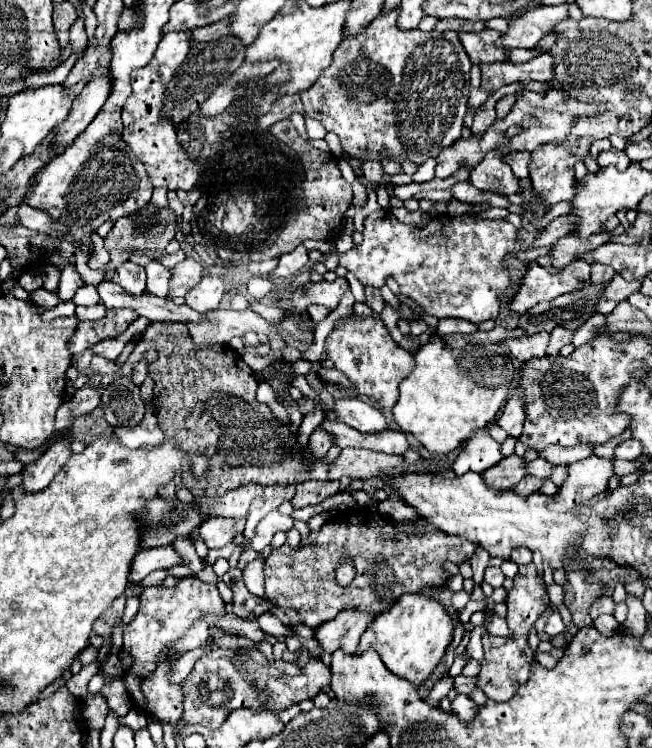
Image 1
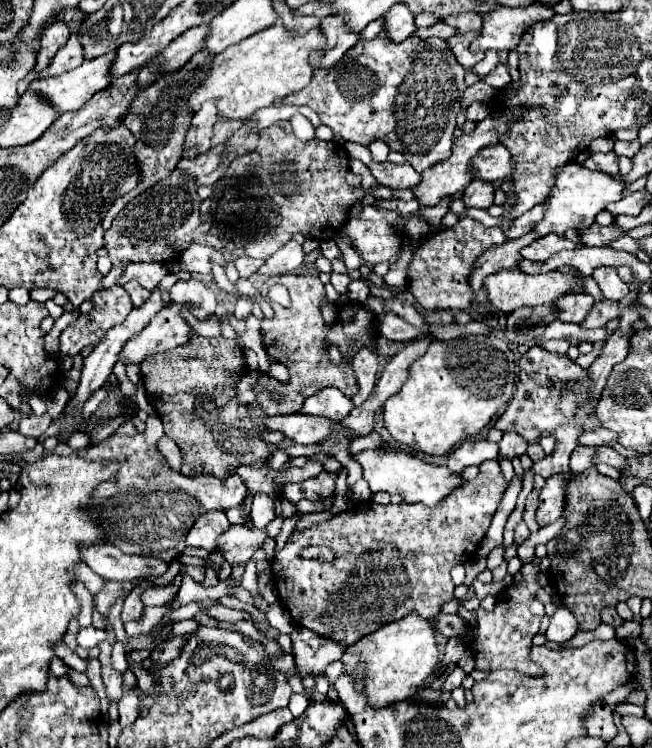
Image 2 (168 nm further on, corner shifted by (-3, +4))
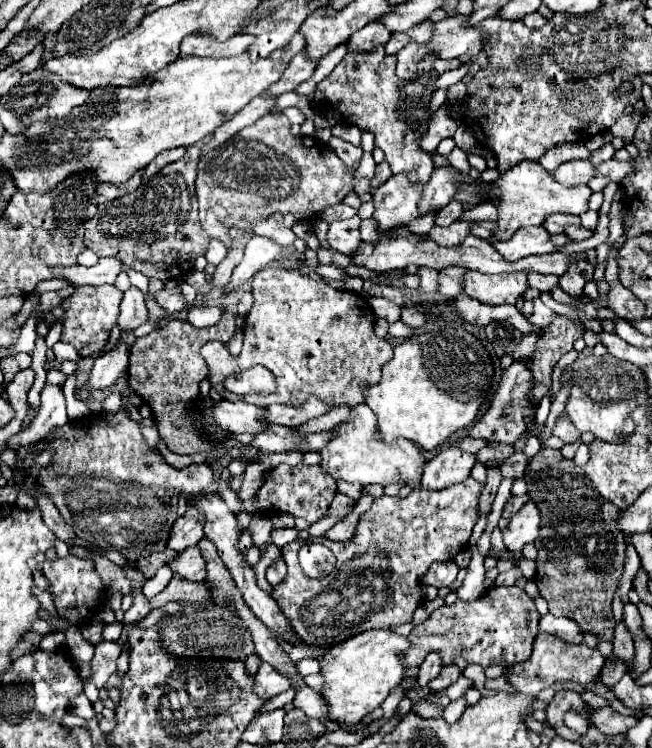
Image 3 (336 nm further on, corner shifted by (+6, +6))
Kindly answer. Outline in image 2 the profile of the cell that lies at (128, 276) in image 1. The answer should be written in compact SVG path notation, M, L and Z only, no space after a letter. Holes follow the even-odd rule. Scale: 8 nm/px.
M130 280L128 284L124 284L124 290L130 294L132 304L134 304L136 308L138 308L138 306L142 306L142 304L148 300L148 296L150 296L150 290L146 290L144 286L136 284L136 280Z

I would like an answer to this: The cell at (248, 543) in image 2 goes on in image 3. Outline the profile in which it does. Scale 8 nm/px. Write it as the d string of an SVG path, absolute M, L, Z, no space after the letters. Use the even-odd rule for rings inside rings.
M197 546L179 552L171 562L173 576L189 582L203 582L206 579L206 561Z

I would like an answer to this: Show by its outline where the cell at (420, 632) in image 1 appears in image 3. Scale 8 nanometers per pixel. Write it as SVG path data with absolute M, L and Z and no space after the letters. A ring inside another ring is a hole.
M367 630L335 644L321 660L319 674L323 674L321 698L329 706L329 718L339 726L353 728L363 716L373 712L403 680L403 664L399 652L409 648L409 640L391 630Z

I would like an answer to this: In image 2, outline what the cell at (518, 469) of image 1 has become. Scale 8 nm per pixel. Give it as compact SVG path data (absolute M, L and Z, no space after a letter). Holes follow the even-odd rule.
M488 460L480 464L476 480L466 482L436 508L424 508L422 504L408 502L382 506L368 500L354 504L350 510L340 512L326 522L314 524L312 528L294 530L286 546L276 552L272 562L278 600L288 606L288 612L296 622L318 632L320 636L334 638L344 644L354 644L362 636L410 614L412 610L416 610L422 618L432 620L446 602L454 600L454 582L450 578L450 570L456 564L468 562L470 552L476 552L502 500L504 490L506 480L500 470L500 462ZM308 546L328 546L336 552L336 558L332 562L302 558L300 550Z

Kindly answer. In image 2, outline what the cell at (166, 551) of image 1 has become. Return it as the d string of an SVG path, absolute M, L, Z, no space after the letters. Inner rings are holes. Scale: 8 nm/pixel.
M114 544L90 546L82 552L82 560L102 578L132 582L148 576L162 576L168 570L168 562L158 558L146 558L138 554L124 554Z

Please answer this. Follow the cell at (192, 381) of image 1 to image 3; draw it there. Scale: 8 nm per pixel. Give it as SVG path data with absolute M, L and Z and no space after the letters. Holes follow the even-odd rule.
M225 310L219 322L225 322L225 324L215 324L211 328L195 328L185 320L169 320L159 330L153 330L151 334L137 338L131 348L129 386L133 388L135 394L139 394L145 400L145 404L151 406L161 440L175 454L215 452L215 446L211 446L199 434L197 424L201 422L201 416L195 412L195 402L193 400L173 402L173 398L199 396L199 382L209 374L207 364L199 354L199 348L209 340L229 342L235 330L235 314Z

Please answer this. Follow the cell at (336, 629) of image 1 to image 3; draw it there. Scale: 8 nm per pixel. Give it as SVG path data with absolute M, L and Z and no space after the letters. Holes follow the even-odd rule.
M263 662L255 676L255 694L259 694L259 698L269 700L269 698L285 692L287 688L289 688L289 678L285 678L273 666Z

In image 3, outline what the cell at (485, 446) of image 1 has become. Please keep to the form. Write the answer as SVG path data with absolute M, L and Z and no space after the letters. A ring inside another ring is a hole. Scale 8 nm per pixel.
M445 446L423 468L421 484L427 490L443 490L469 478L475 464L475 454L467 454L455 446Z

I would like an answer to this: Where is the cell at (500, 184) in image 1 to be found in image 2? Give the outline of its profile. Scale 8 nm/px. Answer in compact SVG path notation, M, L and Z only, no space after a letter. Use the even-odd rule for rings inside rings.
M472 180L472 184L464 190L462 196L464 204L470 208L488 208L492 206L494 200L494 182L486 182L486 180Z

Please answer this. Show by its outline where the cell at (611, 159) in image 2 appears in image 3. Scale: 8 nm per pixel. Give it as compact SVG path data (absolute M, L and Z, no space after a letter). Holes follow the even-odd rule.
M569 160L561 164L553 174L565 186L579 186L589 182L589 178L595 174L595 166L587 160Z

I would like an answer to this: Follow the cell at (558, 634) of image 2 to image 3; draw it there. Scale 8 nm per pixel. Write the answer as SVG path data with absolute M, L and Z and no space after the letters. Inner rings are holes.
M547 614L541 618L539 626L543 632L553 634L567 644L581 644L583 642L583 630L579 630L579 626L575 622L571 622L571 618L557 618L553 614Z

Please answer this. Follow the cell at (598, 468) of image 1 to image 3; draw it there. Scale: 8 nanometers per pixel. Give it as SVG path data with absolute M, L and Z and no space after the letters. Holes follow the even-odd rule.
M527 502L507 524L503 532L503 544L509 552L519 554L525 544L535 542L539 536L539 510L533 502Z

